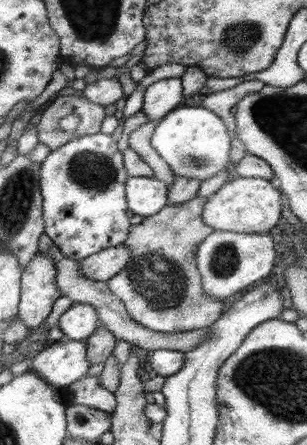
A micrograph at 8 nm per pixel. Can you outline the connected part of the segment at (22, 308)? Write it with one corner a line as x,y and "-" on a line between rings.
37,253
30,263
22,270
20,303
18,304
18,316
29,329
36,329
52,313
55,301
61,297
59,287
56,285
57,267
51,257

